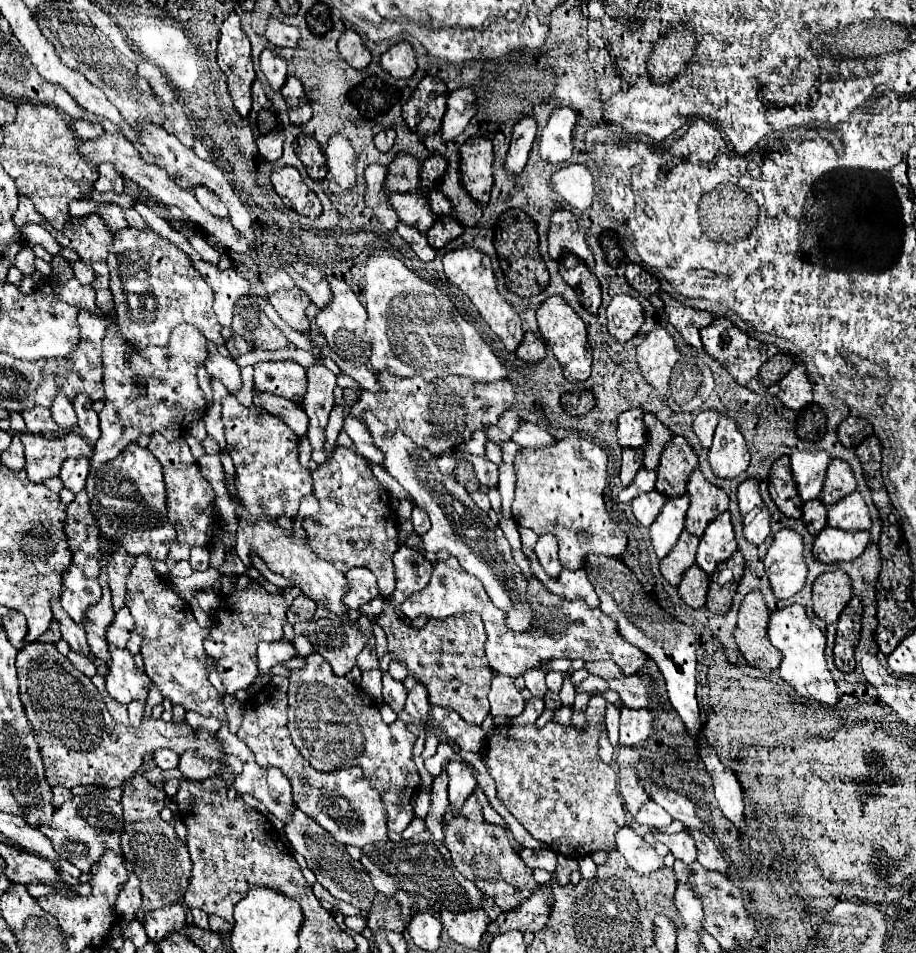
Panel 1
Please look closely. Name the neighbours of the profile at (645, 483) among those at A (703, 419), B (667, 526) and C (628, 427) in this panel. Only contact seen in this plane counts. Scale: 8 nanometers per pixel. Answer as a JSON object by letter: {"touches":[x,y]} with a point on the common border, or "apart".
{"A":"apart","B":"apart","C":"apart"}

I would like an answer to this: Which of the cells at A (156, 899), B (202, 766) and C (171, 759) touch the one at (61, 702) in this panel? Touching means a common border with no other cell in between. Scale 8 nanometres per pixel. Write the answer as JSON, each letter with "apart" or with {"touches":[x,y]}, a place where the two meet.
{"A":{"touches":[129,778]},"B":{"touches":[199,755]},"C":{"touches":[169,749]}}

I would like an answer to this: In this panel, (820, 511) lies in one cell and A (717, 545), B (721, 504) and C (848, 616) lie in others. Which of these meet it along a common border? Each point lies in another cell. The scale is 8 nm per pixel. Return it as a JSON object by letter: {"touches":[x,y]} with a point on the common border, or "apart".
{"A":"apart","B":"apart","C":"apart"}

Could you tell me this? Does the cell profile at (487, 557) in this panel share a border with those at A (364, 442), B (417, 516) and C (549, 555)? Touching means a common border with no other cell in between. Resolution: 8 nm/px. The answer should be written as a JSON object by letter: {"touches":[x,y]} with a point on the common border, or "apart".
{"A":{"touches":[372,440]},"B":{"touches":[428,516]},"C":"apart"}

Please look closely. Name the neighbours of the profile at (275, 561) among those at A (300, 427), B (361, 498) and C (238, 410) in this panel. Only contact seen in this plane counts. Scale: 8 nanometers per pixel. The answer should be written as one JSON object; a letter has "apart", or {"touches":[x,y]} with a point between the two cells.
{"A":"apart","B":{"touches":[316,551]},"C":{"touches":[246,507]}}

